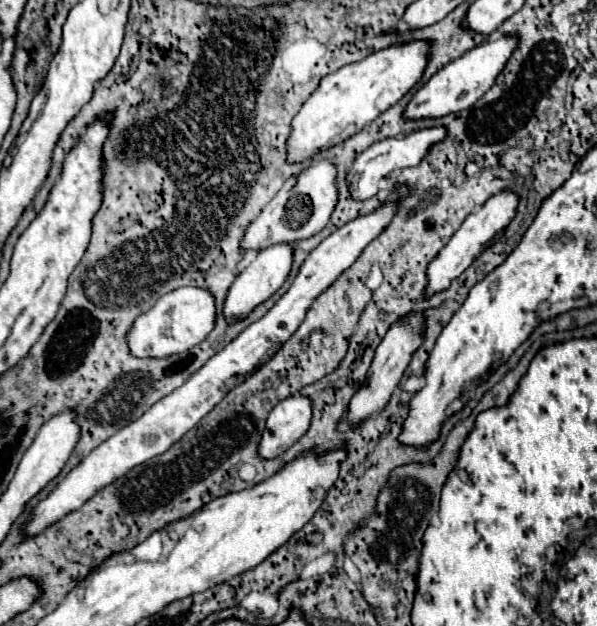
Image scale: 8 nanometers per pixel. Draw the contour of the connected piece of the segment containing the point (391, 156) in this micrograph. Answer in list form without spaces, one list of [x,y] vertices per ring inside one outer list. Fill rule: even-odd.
[[[435,126],[435,128],[409,132],[403,138],[393,136],[393,138],[385,138],[385,140],[375,142],[363,154],[357,156],[357,160],[353,162],[351,170],[347,172],[347,182],[349,182],[351,196],[355,200],[367,200],[367,198],[375,196],[377,190],[379,190],[379,180],[385,178],[387,172],[393,172],[393,170],[399,170],[399,168],[417,166],[429,154],[429,148],[439,144],[439,142],[443,142],[443,138],[447,138],[447,128],[445,126]]]

